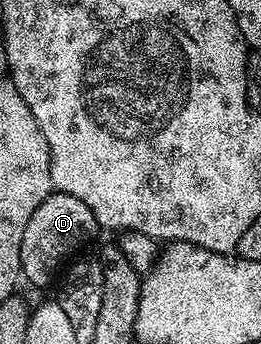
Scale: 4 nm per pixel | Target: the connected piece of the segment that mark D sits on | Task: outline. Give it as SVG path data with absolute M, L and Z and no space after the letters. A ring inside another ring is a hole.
M53 191L51 196L40 203L38 210L30 214L30 222L26 222L26 234L22 234L22 246L18 249L18 264L23 275L25 272L28 276L40 276L43 272L54 271L60 263L63 265L69 258L75 257L75 252L83 244L90 243L96 232L98 233L98 225L94 214L90 206L82 202L82 198Z

